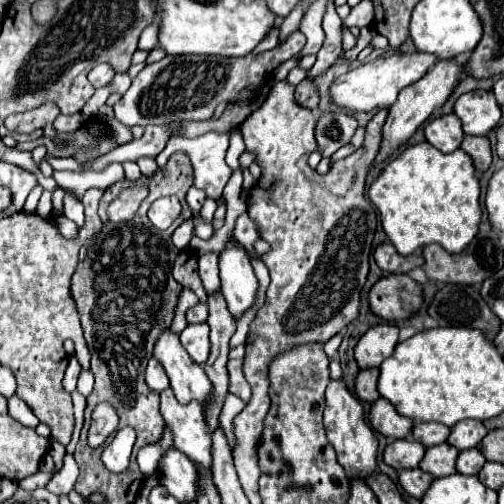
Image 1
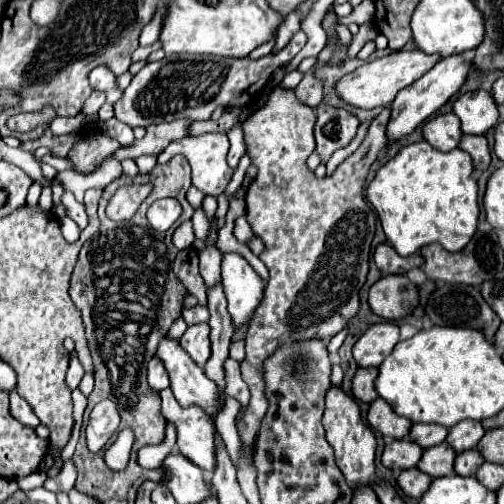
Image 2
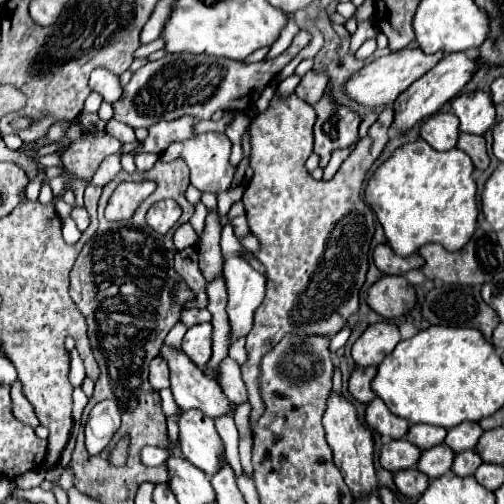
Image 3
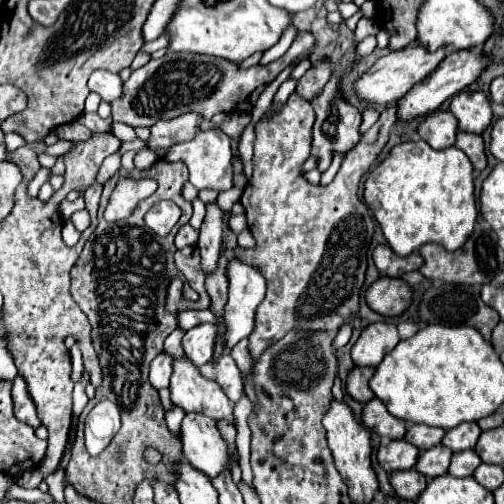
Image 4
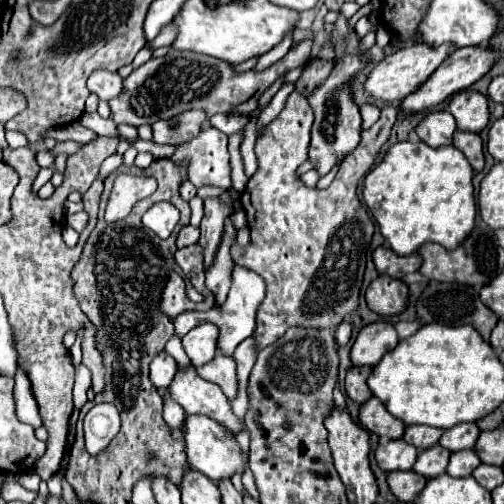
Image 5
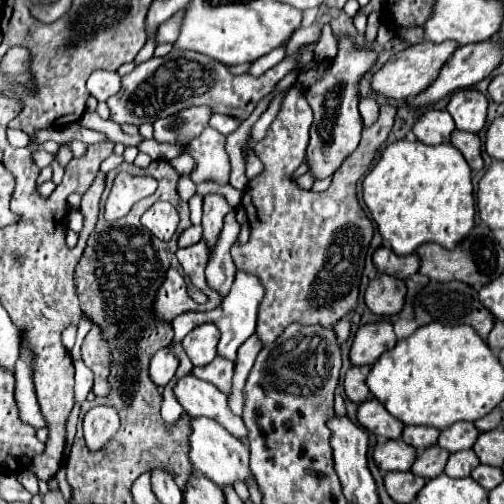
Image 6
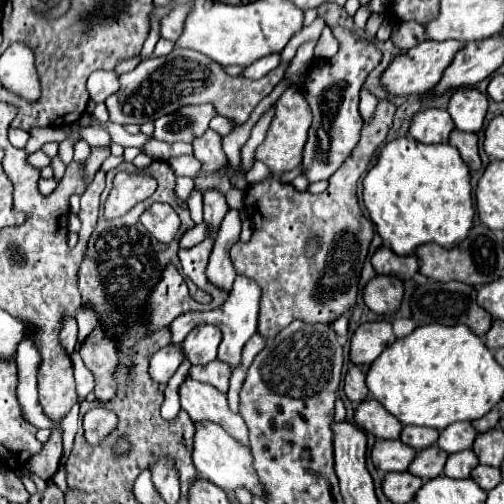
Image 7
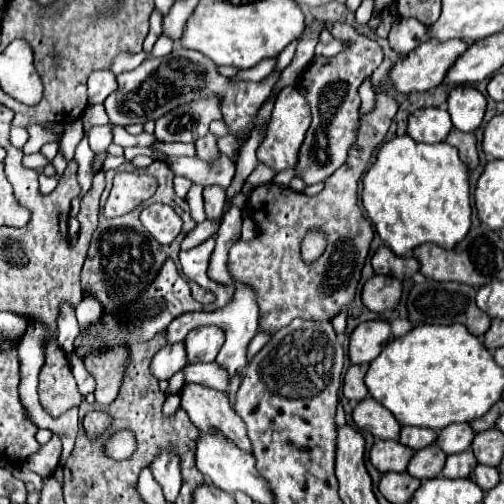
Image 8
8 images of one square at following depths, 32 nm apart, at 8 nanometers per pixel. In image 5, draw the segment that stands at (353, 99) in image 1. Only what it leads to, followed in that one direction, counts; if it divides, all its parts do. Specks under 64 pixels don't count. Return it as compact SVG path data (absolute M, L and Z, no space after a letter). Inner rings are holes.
M412 44L406 46L394 54L390 54L386 60L382 60L368 76L366 80L366 92L372 96L372 100L376 102L400 102L404 100L408 94L416 92L434 72L436 68L450 56L452 52L452 44L442 44L442 46L430 46L430 44Z

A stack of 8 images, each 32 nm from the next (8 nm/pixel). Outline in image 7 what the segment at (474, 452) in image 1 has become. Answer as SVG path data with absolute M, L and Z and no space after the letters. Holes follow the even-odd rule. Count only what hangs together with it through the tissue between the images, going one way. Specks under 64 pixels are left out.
M464 450L458 454L450 454L444 466L444 476L448 478L468 478L472 468L478 466L478 458L472 450Z

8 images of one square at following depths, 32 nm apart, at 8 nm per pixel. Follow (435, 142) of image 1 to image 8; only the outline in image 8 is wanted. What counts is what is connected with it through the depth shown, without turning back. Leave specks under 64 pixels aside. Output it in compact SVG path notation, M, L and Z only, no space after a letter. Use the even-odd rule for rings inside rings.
M420 108L408 116L406 134L416 142L444 142L452 130L450 114L440 108Z

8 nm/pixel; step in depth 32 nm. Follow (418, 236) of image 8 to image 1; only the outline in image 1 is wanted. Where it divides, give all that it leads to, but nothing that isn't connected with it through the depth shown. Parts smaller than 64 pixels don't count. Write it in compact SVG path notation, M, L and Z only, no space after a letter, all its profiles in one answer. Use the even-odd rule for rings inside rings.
M428 142L408 146L400 156L390 160L380 172L380 176L370 184L368 198L380 212L380 220L386 236L402 256L414 254L416 250L432 242L444 246L452 254L460 254L476 236L482 216L480 184L478 178L474 176L474 166L470 156L460 148L454 150L452 154L442 154Z

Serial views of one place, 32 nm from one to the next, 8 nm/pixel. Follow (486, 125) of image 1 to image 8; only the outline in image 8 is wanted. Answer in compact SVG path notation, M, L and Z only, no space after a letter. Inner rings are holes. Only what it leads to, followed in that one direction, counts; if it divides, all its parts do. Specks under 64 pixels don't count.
M456 86L448 94L448 112L452 116L454 128L460 132L474 132L484 118L486 98L468 86Z

